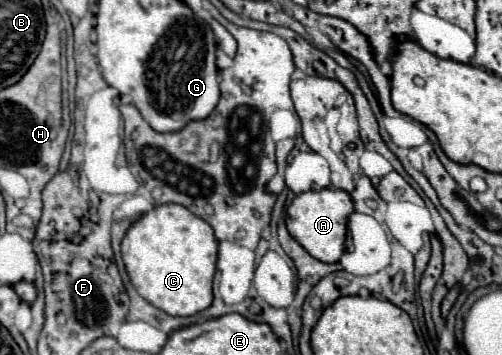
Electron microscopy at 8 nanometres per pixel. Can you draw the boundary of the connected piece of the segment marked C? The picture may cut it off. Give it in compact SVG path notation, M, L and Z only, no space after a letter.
M160 204L142 214L122 238L128 276L142 298L170 316L192 316L212 304L218 240L206 220L180 204Z

